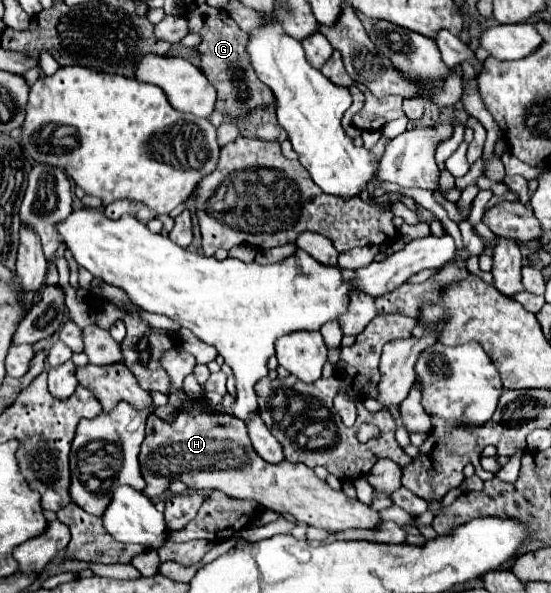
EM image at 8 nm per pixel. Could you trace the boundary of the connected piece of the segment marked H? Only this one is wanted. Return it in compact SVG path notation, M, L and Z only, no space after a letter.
M194 399L192 401L192 411L190 413L178 413L174 423L166 423L156 415L150 415L146 421L146 439L142 443L140 451L140 467L142 475L146 481L146 497L160 497L168 485L178 479L188 485L188 489L194 491L224 491L230 497L236 499L252 499L258 501L262 507L278 511L278 513L288 513L296 521L306 523L310 527L326 529L326 531L344 531L344 529L378 529L380 527L380 513L374 511L370 505L360 503L358 499L346 497L342 491L332 489L326 481L318 479L316 473L306 467L306 465L290 465L288 461L282 461L282 465L270 465L258 453L254 451L248 429L242 421L230 415L214 415L206 409L204 399Z

